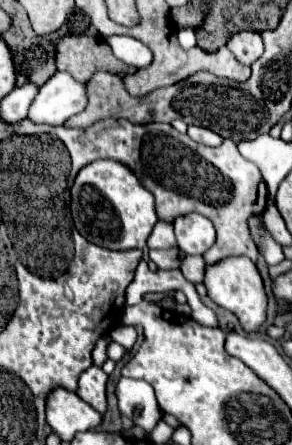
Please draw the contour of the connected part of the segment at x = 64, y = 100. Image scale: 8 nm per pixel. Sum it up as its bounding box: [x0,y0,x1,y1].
[28,71,86,125]

